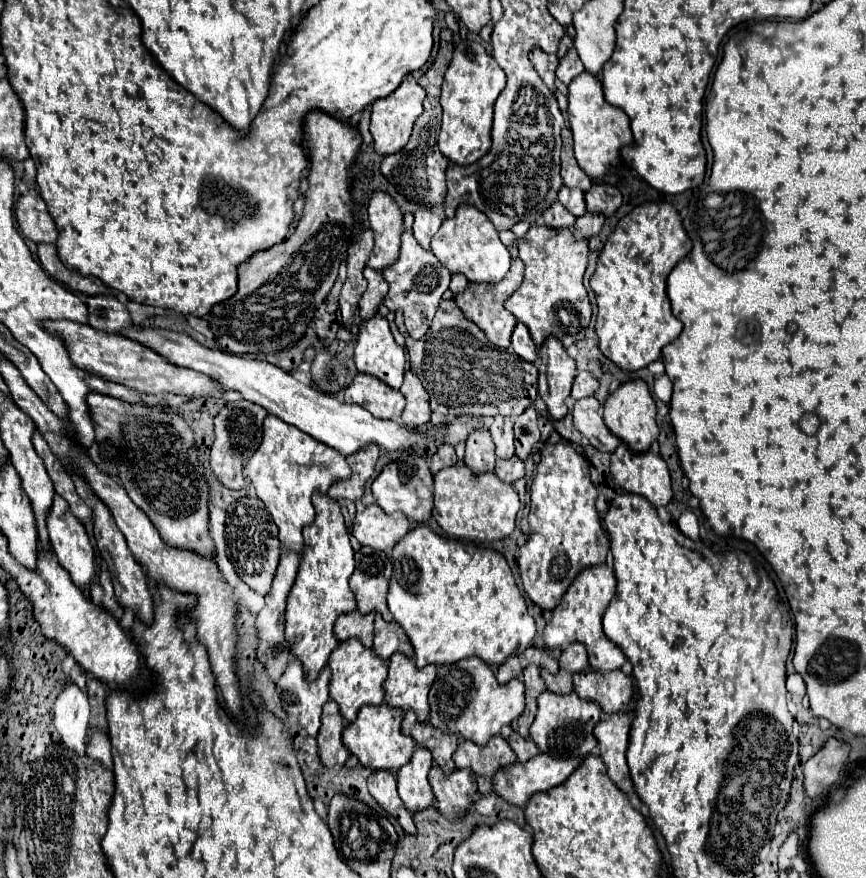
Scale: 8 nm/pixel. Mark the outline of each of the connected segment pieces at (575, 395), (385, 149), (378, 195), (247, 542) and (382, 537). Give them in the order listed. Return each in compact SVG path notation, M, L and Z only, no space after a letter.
M581 371L577 373L575 381L573 381L573 389L571 389L571 399L583 399L583 397L589 397L597 391L599 383L597 379L593 379L593 375L589 371Z
M407 75L395 93L391 93L387 99L379 99L373 103L369 129L373 135L373 147L379 155L397 153L407 145L413 131L413 123L423 113L423 99L425 99L425 89L411 75Z
M375 191L371 195L367 213L371 229L375 233L375 247L367 259L367 267L381 271L391 263L395 263L399 255L403 213L385 191Z
M241 497L227 507L227 523L225 523L225 543L227 543L227 557L233 563L237 575L257 593L267 595L271 589L273 575L279 563L281 543L277 539L277 527L263 507L263 501L257 497Z
M367 505L353 519L353 535L361 545L389 551L409 531L409 519L403 513L385 513L379 505Z

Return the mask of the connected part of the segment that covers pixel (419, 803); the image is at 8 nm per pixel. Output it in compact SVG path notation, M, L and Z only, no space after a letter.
M417 747L411 761L397 771L397 789L405 803L405 807L415 813L427 809L435 803L433 791L427 781L427 773L431 769L431 751L425 747Z

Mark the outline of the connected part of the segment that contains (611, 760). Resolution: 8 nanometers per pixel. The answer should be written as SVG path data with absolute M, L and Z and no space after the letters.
M619 711L615 715L603 717L595 725L595 739L601 749L601 759L607 765L609 777L615 781L615 785L625 793L633 793L633 783L629 777L629 767L625 761L625 751L629 743L629 729L631 721L627 713Z

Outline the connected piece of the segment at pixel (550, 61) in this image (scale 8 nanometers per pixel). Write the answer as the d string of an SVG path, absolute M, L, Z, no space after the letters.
M535 49L535 51L531 53L531 61L533 61L537 73L545 79L545 83L547 83L551 89L555 89L555 87L553 87L553 81L555 81L555 69L557 69L557 63L559 63L557 55L549 55L549 53L543 53L541 49Z

